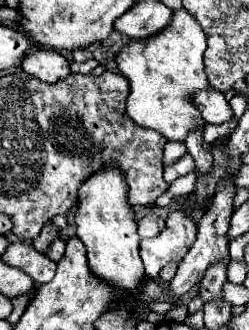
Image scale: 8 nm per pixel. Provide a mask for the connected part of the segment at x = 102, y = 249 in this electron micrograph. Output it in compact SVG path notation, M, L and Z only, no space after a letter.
M118 165L102 167L82 183L76 203L76 227L78 237L86 245L92 273L124 291L136 291L144 279L144 265L138 253L140 239L136 233L134 207L128 201L126 175Z

